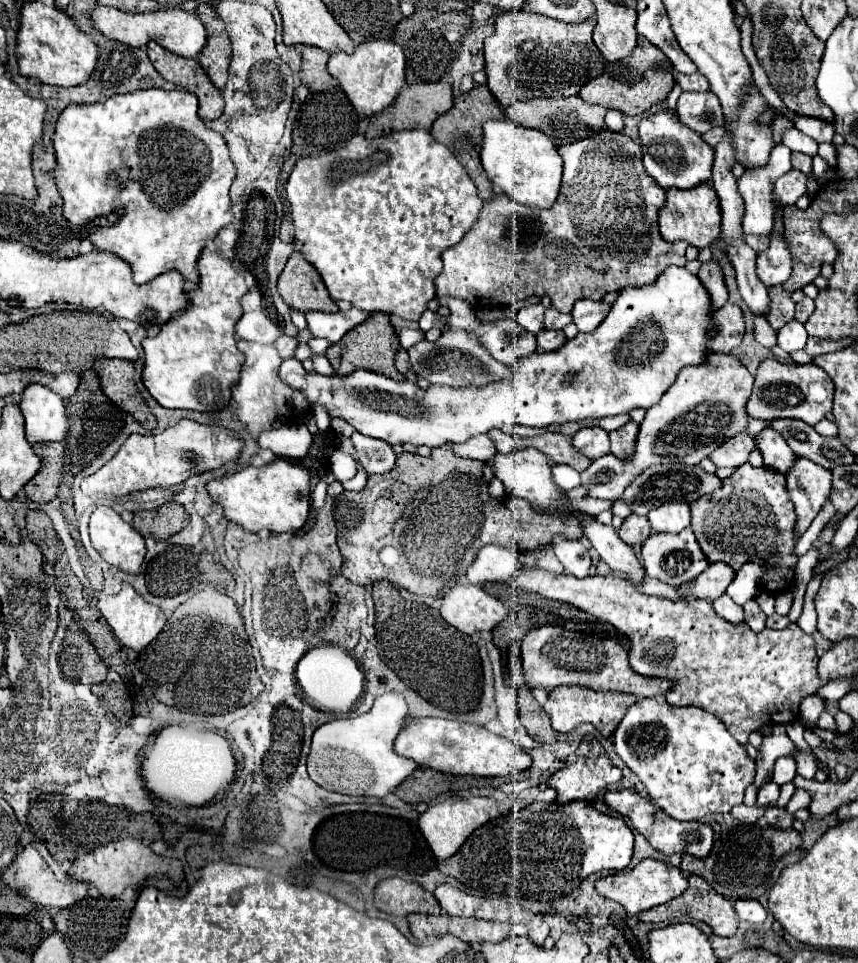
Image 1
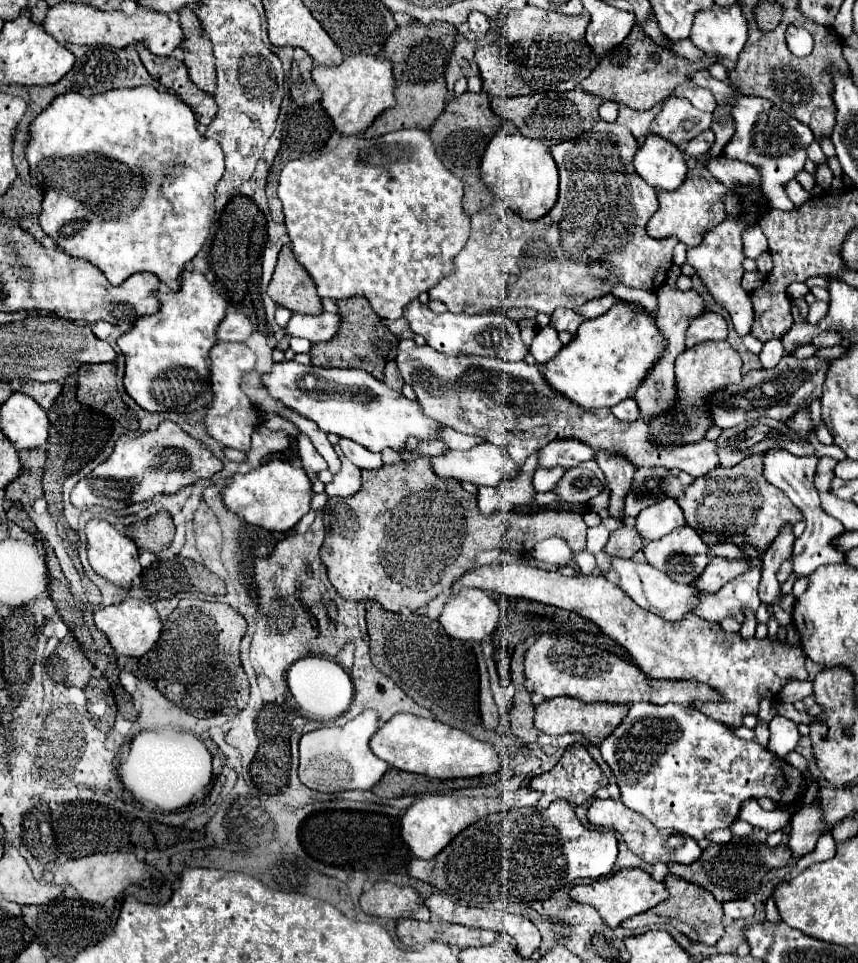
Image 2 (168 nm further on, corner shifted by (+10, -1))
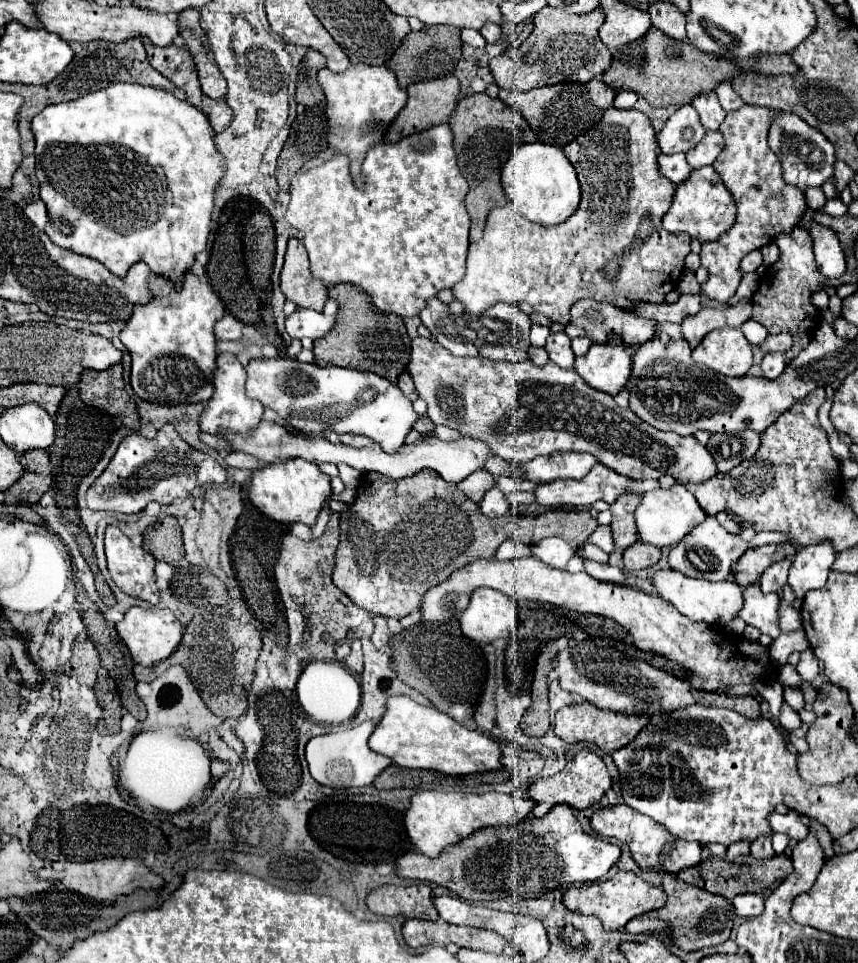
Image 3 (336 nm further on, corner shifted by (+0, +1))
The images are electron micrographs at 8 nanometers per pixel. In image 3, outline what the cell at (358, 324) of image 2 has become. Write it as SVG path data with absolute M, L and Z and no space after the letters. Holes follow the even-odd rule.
M339 283L339 285L329 285L327 289L329 297L339 303L339 313L335 319L335 329L327 333L327 337L315 341L313 345L315 363L319 367L339 365L357 371L371 371L395 385L397 377L407 369L411 355L411 339L405 331L403 319L395 313L391 315L377 311L369 295L361 291L357 285Z

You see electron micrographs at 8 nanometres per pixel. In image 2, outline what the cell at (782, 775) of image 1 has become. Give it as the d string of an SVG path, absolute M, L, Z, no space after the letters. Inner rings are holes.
M775 715L769 723L769 731L771 731L771 741L767 749L779 759L785 759L785 755L791 753L799 741L798 725L783 715Z

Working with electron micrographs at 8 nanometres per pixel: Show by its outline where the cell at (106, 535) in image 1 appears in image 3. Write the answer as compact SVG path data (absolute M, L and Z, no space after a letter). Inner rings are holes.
M109 525L105 531L105 553L107 553L109 573L111 573L111 579L115 581L115 585L123 593L137 597L137 599L143 599L155 607L159 603L159 589L155 585L155 559L153 559L153 555L147 549L133 545L131 539L119 527L113 527L113 525Z

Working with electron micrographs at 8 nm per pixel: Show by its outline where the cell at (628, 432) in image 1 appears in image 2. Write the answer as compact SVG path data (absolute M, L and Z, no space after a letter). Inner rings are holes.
M603 451L595 453L595 461L601 467L601 471L607 477L607 485L611 489L611 505L609 513L611 517L621 517L623 519L623 499L631 487L633 481L633 471L635 467L629 463L629 459L619 457L619 455L605 455Z

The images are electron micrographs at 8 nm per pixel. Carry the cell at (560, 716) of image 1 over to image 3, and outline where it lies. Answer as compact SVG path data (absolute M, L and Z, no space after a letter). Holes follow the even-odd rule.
M577 703L577 705L559 709L559 713L555 715L555 735L559 739L563 739L565 743L587 741L587 743L595 743L597 747L601 747L603 753L613 753L613 751L629 745L637 737L637 733L643 729L643 725L647 725L647 721L649 721L649 717L643 717L643 715L631 717L631 715L597 709L591 703Z

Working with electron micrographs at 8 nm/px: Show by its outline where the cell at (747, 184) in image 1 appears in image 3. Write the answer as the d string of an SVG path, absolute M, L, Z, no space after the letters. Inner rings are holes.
M751 251L751 253L749 253L749 255L745 255L745 257L743 257L743 261L739 263L739 271L741 271L743 275L747 275L747 273L755 271L761 263L763 263L761 253L759 253L759 251Z

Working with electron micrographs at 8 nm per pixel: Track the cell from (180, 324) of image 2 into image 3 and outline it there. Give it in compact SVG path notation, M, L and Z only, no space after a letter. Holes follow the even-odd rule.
M151 273L149 291L153 299L133 307L133 313L119 335L133 359L133 391L141 399L159 405L209 401L213 395L213 371L217 367L213 325L225 315L223 303L215 291L207 283L201 283L193 273L185 273L179 291L173 281Z

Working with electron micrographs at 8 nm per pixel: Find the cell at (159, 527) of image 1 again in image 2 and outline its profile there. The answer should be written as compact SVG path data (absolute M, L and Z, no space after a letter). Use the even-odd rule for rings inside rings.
M159 511L143 521L131 523L125 529L125 535L137 543L137 547L159 553L169 547L173 535L175 535L175 525L173 519L167 511Z

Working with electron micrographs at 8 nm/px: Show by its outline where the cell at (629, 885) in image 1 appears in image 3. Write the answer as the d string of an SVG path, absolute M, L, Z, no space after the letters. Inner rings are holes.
M619 871L611 879L603 879L603 881L587 885L587 887L571 887L563 895L563 903L567 905L567 909L571 909L573 913L595 915L597 919L601 919L603 929L607 929L607 931L623 929L627 925L627 921L631 921L637 915L663 907L665 901L667 901L667 895L661 887L649 885L647 881L643 881L641 877L637 877L631 871Z

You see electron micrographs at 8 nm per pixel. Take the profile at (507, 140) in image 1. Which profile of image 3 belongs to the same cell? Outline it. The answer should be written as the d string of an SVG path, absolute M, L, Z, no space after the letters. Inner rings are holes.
M527 143L513 151L505 169L503 169L503 187L511 203L517 205L517 211L539 225L559 225L575 213L579 207L581 187L577 173L565 153L555 145L545 143Z

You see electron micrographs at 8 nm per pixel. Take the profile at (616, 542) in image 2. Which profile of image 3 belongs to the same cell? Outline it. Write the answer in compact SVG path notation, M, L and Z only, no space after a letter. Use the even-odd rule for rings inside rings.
M637 541L635 545L631 545L623 551L623 563L625 563L625 569L629 569L629 571L647 569L647 567L655 565L659 559L661 559L661 551L653 545L643 545L641 541Z

